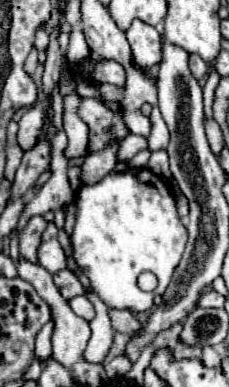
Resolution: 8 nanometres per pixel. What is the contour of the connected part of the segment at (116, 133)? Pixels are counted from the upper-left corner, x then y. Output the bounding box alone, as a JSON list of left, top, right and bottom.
[80,99,128,151]

